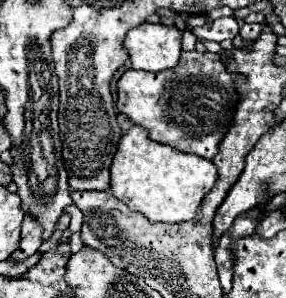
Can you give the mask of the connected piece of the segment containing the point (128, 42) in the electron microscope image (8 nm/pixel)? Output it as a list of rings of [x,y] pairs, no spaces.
[[[140,24],[132,28],[124,40],[134,70],[166,70],[178,64],[182,52],[182,32],[176,26]]]

